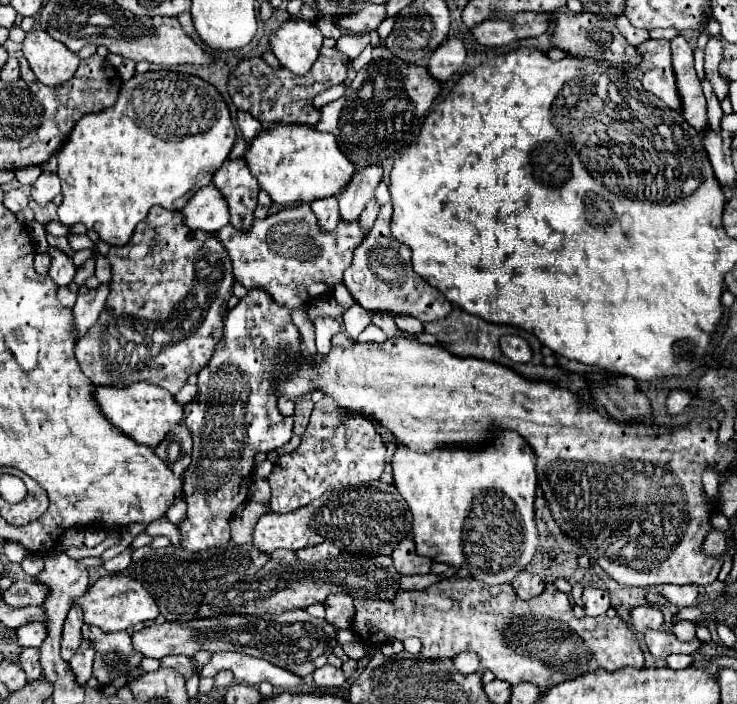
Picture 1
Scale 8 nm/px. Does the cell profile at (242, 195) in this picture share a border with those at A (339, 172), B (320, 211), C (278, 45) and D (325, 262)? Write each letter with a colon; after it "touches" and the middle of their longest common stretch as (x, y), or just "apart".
A: touches (251, 172)
B: apart
C: apart
D: touches (239, 229)

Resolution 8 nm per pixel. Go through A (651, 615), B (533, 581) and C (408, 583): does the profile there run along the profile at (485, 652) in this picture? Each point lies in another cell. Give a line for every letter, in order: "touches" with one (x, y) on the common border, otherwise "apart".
A: touches (634, 629)
B: touches (529, 598)
C: touches (423, 588)

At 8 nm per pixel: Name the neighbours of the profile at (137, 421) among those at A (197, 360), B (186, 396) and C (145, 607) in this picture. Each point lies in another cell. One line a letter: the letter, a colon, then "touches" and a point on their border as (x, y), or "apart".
A: touches (126, 387)
B: touches (178, 401)
C: apart

